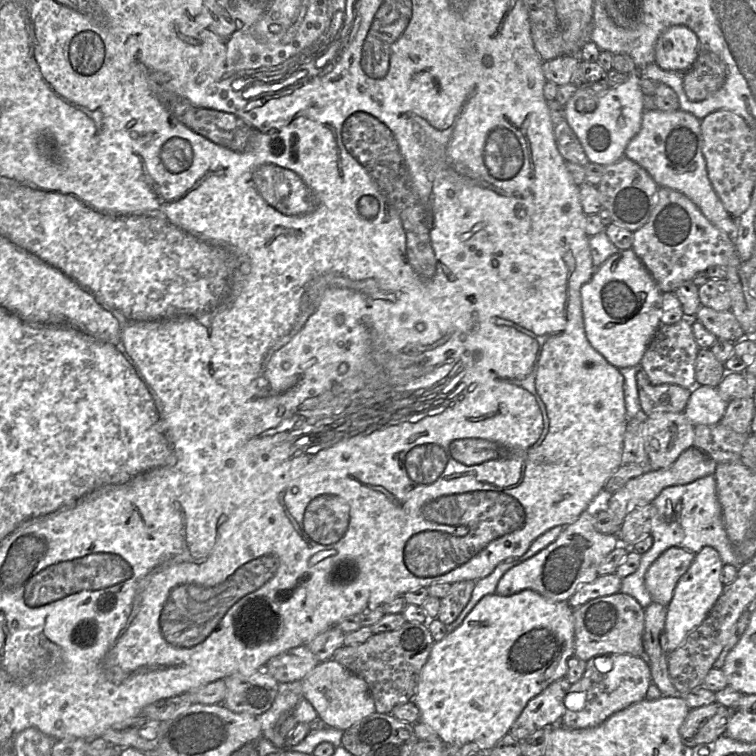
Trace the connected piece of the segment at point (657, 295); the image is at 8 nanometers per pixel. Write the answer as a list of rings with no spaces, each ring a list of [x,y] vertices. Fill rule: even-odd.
[[[632,248],[619,250],[581,288],[586,337],[618,369],[638,366],[661,325],[663,292]]]

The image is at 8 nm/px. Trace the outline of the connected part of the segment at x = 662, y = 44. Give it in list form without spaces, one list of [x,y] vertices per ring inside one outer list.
[[[673,25],[664,30],[655,43],[655,62],[669,71],[685,72],[699,54],[699,39],[684,25]]]

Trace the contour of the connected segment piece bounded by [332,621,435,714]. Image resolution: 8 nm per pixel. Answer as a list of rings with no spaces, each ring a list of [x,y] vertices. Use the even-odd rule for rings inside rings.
[[[406,621],[396,630],[373,634],[364,643],[339,648],[332,659],[365,680],[376,712],[388,714],[395,706],[413,700],[421,670],[434,643],[426,623]]]

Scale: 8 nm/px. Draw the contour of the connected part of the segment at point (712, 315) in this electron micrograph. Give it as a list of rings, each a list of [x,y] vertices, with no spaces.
[[[700,306],[696,318],[718,339],[736,342],[745,332],[731,310],[716,311],[706,306]]]

